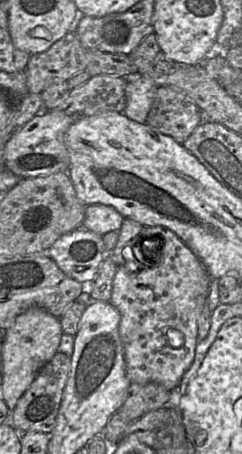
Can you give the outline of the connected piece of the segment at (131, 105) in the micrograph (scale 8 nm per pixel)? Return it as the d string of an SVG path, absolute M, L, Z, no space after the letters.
M139 73L126 76L126 106L123 114L138 123L146 123L151 110L157 86Z

